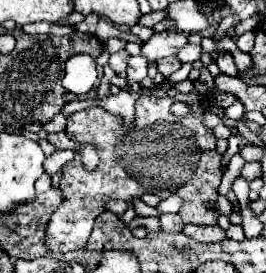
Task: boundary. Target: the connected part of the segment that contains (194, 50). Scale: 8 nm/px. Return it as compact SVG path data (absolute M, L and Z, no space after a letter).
M187 43L185 49L179 49L177 57L179 57L181 63L195 63L197 59L201 59L201 53L203 53L201 45L191 45L191 43Z

